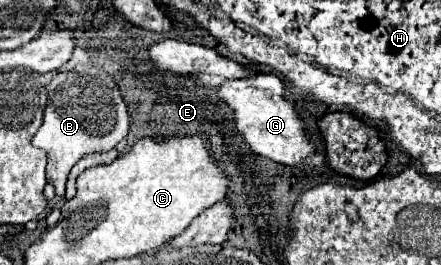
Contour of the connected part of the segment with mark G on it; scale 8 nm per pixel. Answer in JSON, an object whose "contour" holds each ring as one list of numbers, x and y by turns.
{"contour":[[258,74,250,78,224,80,216,88,216,98,222,100,234,112,234,124,252,152,266,156,280,164,300,164,314,154,314,146,306,136,306,128,300,122,294,106,284,98,284,82,276,74]]}

